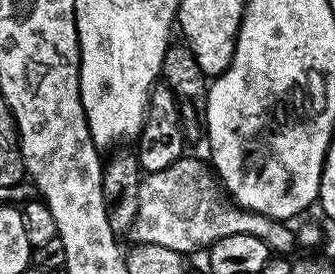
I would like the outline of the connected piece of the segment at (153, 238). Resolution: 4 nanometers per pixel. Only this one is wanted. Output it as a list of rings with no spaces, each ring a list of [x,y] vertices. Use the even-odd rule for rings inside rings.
[[[183,157],[159,173],[148,173],[142,178],[139,189],[139,213],[127,235],[133,243],[163,245],[182,253],[207,249],[219,237],[231,233],[251,233],[268,245],[270,252],[289,253],[295,247],[295,231],[288,222],[247,211],[237,206],[219,186],[215,172],[208,162]]]

